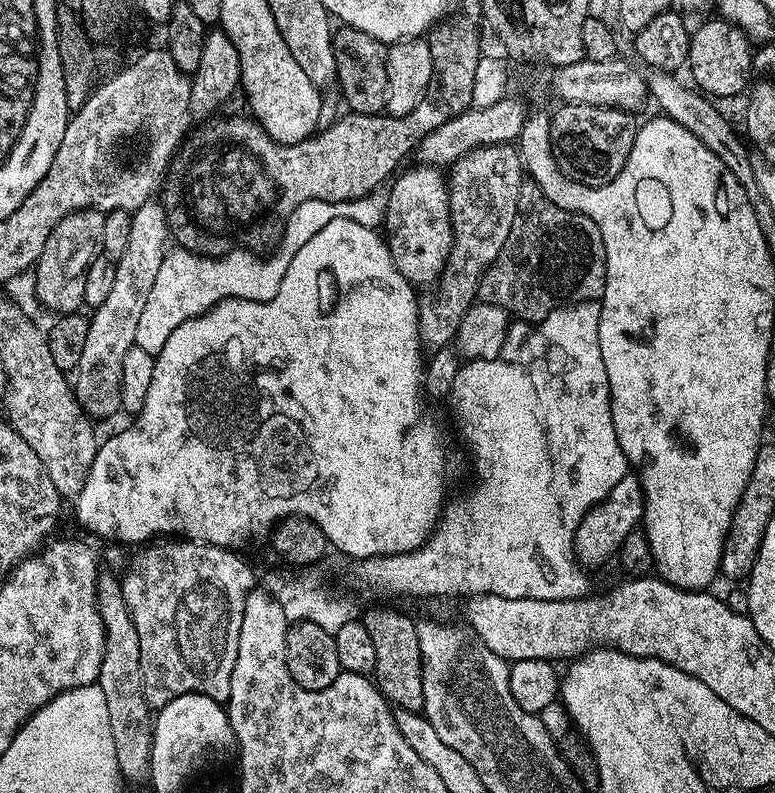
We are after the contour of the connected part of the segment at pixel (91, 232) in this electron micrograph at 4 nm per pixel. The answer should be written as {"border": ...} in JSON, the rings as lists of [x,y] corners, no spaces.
{"border":[[[95,208],[72,212],[54,226],[39,260],[34,265],[36,272],[36,296],[52,311],[52,314],[67,314],[85,307],[84,291],[88,268],[101,255],[104,242],[105,213]]]}

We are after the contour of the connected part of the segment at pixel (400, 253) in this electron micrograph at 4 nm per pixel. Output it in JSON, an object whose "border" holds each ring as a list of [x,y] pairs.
{"border":[[[421,163],[419,167],[405,167],[399,173],[401,176],[397,175],[391,181],[392,189],[384,204],[382,232],[394,258],[394,266],[398,266],[402,278],[406,278],[413,286],[432,286],[439,281],[452,249],[454,213],[448,201],[445,173],[443,176],[439,167],[430,164]]]}

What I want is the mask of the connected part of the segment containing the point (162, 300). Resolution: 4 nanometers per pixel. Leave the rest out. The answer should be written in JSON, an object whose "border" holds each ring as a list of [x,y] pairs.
{"border":[[[367,199],[347,200],[333,204],[325,200],[302,202],[302,206],[298,206],[288,215],[288,222],[284,226],[280,243],[275,251],[269,255],[273,255],[269,260],[259,260],[256,257],[259,255],[252,250],[240,250],[227,256],[200,256],[197,252],[188,252],[179,246],[173,247],[165,255],[162,267],[158,269],[158,278],[154,278],[154,287],[150,290],[150,298],[146,298],[146,307],[142,309],[142,318],[138,318],[135,347],[146,350],[146,354],[156,357],[162,350],[166,338],[170,338],[174,329],[182,326],[182,322],[210,311],[218,302],[223,300],[257,300],[258,302],[272,300],[274,294],[278,294],[278,286],[282,286],[282,278],[286,278],[290,258],[294,258],[294,254],[298,254],[298,250],[302,250],[302,246],[306,246],[306,242],[310,242],[310,238],[314,238],[314,234],[318,234],[316,220],[324,220],[325,222],[330,222],[334,218],[359,220],[365,215],[363,212],[367,210],[368,203]]]}

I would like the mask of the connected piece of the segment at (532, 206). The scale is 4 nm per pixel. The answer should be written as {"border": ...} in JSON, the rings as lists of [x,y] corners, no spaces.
{"border":[[[525,182],[512,233],[500,256],[484,272],[478,300],[502,306],[517,321],[539,322],[569,302],[581,304],[603,297],[607,269],[606,250],[596,223],[586,214],[554,206],[538,185]]]}

